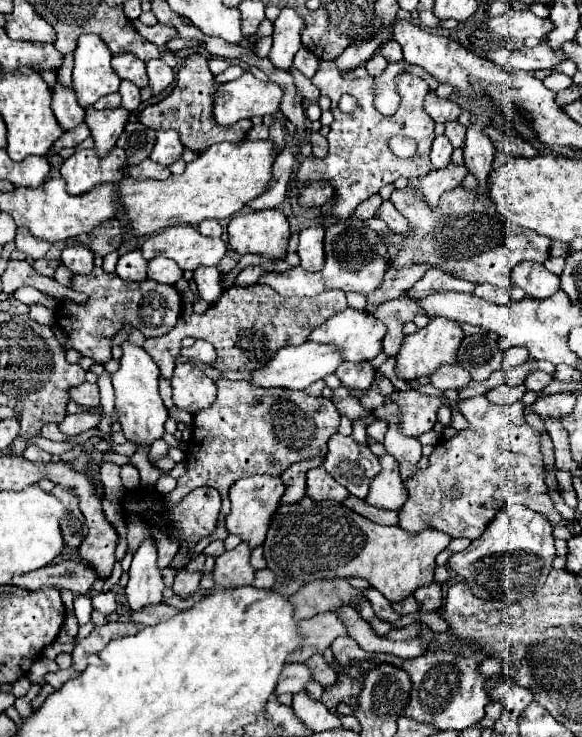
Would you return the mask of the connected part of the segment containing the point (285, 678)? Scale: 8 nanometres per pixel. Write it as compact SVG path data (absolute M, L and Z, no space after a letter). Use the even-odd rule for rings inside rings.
M289 663L289 667L285 667L285 673L281 673L281 681L277 683L277 695L281 693L301 693L305 691L305 685L313 681L313 673L305 663Z

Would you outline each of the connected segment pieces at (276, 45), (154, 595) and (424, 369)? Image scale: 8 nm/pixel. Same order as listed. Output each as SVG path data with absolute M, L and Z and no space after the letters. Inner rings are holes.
M283 7L273 23L273 49L269 59L279 69L289 69L295 53L301 49L301 31L305 29L303 17L293 7Z
M153 537L141 541L133 555L129 569L129 583L125 587L127 601L131 609L141 609L145 605L155 605L163 601L163 577L157 567L157 543Z
M433 317L429 325L403 337L401 351L397 355L397 365L395 365L397 377L405 381L415 381L421 375L431 375L441 363L453 363L463 337L465 337L465 331L457 321L445 319L445 317Z

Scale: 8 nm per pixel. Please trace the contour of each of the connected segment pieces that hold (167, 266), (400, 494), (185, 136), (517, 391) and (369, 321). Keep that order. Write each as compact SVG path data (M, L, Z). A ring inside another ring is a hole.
M155 257L153 261L149 261L147 275L149 275L149 279L175 285L183 277L183 271L179 269L179 265L175 261L171 261L167 257Z
M383 455L379 457L379 463L381 463L381 471L371 479L367 501L369 505L399 511L407 499L407 489L399 477L397 461L391 455Z
M191 53L189 57L183 59L183 65L177 71L177 81L173 91L163 101L143 107L137 119L157 131L175 129L181 137L181 143L199 153L209 149L213 143L241 141L245 133L251 129L251 121L239 121L231 127L223 127L217 125L217 121L213 119L213 99L219 87L221 83L217 83L215 75L209 71L209 59L203 53Z
M501 385L501 387L497 387L497 389L491 389L485 397L487 397L491 403L495 403L495 405L509 407L509 405L521 401L521 397L523 397L525 393L527 393L527 387L525 387L525 385L517 385L517 387L513 387L513 385Z
M347 307L339 313L335 313L333 317L329 317L323 325L319 325L317 329L313 329L313 333L309 335L311 341L317 343L335 343L341 345L341 353L345 353L347 361L369 361L373 357L377 357L383 351L383 337L387 333L387 327L383 321L379 321L375 315Z

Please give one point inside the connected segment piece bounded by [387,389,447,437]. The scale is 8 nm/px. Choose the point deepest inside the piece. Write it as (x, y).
(418, 411)

